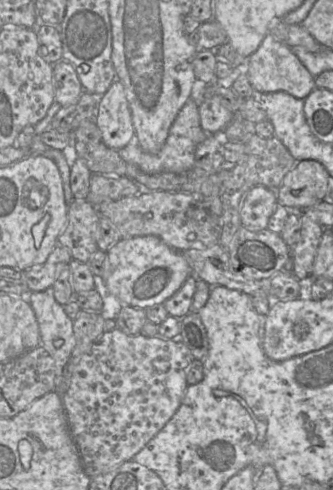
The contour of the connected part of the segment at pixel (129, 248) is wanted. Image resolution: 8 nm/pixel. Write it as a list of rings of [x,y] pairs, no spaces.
[[[156,236],[122,238],[106,254],[110,263],[110,275],[104,281],[105,286],[123,305],[140,309],[163,304],[192,274],[182,253]]]

